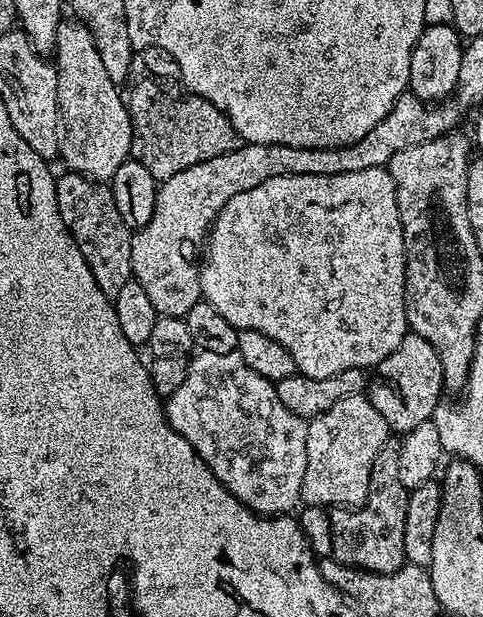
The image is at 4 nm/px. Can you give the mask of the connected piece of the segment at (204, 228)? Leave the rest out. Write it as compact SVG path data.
M408 89L392 105L388 117L378 122L370 132L364 133L360 141L347 147L332 149L304 149L292 145L260 145L243 142L241 147L232 149L232 153L224 153L220 157L212 157L212 161L200 161L200 165L191 165L189 169L180 169L172 177L161 180L155 193L155 208L148 223L135 230L130 236L132 245L132 265L130 274L138 280L138 284L148 293L152 305L156 305L159 315L181 319L202 299L200 289L200 248L207 242L210 226L214 218L236 197L236 193L244 193L248 189L256 189L256 185L264 185L264 181L272 181L272 177L320 177L321 175L339 175L340 173L360 173L364 169L386 167L400 153L400 149L412 149L412 145L420 145L424 141L440 139L451 134L458 123L458 107L454 101L439 101L427 105L423 99L417 99Z

